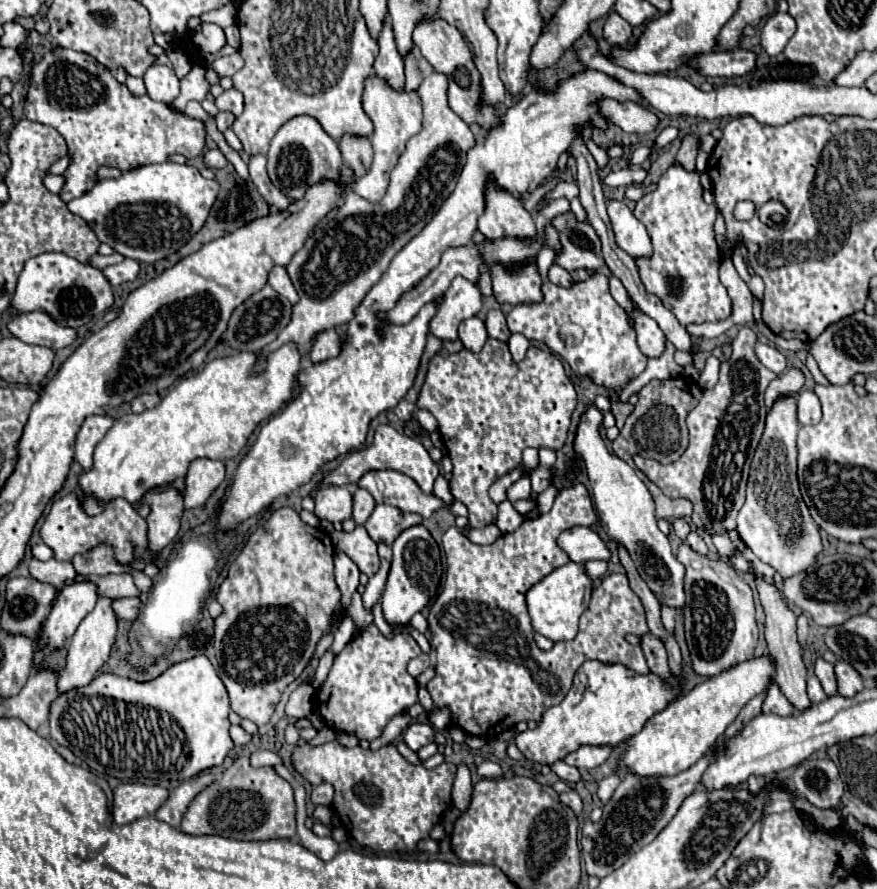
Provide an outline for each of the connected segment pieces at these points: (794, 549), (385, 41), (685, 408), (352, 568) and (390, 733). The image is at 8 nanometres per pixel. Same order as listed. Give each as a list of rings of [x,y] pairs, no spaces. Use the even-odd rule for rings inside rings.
[[[780,396],[766,416],[766,428],[762,434],[762,440],[758,444],[758,450],[752,460],[750,478],[746,486],[746,502],[738,514],[738,532],[742,540],[748,544],[748,548],[762,560],[768,562],[772,568],[776,568],[782,578],[794,576],[802,570],[806,570],[810,564],[814,564],[816,554],[822,550],[818,524],[810,518],[808,506],[802,502],[798,480],[796,480],[796,434],[798,434],[798,418],[796,418],[796,398],[794,396]]]
[[[384,22],[382,32],[378,36],[378,44],[380,44],[380,54],[374,62],[374,72],[380,78],[386,78],[386,82],[396,88],[402,90],[404,88],[404,64],[402,64],[402,56],[398,54],[398,48],[394,46],[394,32],[390,22]]]
[[[678,376],[678,378],[648,382],[638,392],[638,402],[634,412],[626,418],[624,428],[612,442],[614,454],[624,462],[628,462],[632,468],[634,468],[632,458],[636,454],[640,454],[642,458],[658,458],[662,464],[674,462],[688,448],[686,418],[700,398],[702,398],[702,388],[692,378]]]
[[[344,552],[334,554],[334,566],[336,566],[336,582],[342,592],[342,606],[346,608],[350,602],[350,596],[358,588],[358,576],[360,576],[358,566]]]
[[[407,712],[396,715],[385,727],[382,735],[370,742],[370,750],[378,750],[397,738],[412,722]]]

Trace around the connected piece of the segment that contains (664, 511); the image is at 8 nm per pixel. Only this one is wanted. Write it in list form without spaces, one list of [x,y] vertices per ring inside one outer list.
[[[644,480],[644,484],[652,492],[654,506],[656,506],[656,518],[672,520],[672,518],[682,518],[682,516],[690,516],[692,514],[692,502],[690,500],[682,500],[682,498],[672,500],[672,498],[664,496],[662,490],[658,486],[654,486],[650,480]]]

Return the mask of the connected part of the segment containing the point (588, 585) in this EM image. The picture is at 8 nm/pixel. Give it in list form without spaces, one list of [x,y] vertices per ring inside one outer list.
[[[568,562],[552,570],[546,578],[534,584],[526,594],[528,612],[534,630],[544,634],[552,642],[574,638],[578,634],[578,620],[590,604],[590,596],[592,596],[592,578],[586,574],[584,564]]]

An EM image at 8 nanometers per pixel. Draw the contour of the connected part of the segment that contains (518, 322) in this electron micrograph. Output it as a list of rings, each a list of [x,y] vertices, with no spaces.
[[[594,274],[586,282],[576,282],[570,288],[546,280],[542,292],[544,302],[514,306],[506,314],[506,324],[512,334],[522,334],[528,340],[546,344],[554,354],[564,358],[574,372],[590,376],[596,384],[612,390],[620,390],[646,368],[648,358],[640,352],[636,334],[628,326],[626,312],[612,298],[604,274]]]

